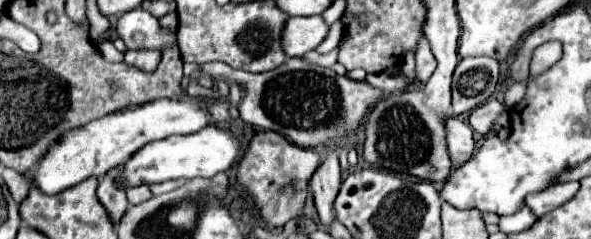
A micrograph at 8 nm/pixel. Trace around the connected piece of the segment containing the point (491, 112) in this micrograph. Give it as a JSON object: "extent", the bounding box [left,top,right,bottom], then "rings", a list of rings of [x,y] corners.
{"extent":[470,97,508,135],"rings":[[[492,97],[492,99],[488,99],[488,103],[484,103],[484,105],[480,105],[480,107],[476,107],[476,109],[472,111],[472,115],[470,115],[470,125],[472,125],[478,133],[486,135],[486,133],[490,131],[492,123],[498,119],[498,115],[502,115],[504,111],[508,111],[508,107]]]}

